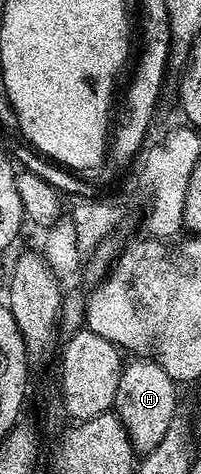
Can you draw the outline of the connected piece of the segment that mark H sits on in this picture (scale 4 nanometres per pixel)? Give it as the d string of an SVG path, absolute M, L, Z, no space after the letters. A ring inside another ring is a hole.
M131 358L124 363L117 382L113 411L125 426L127 437L131 439L136 453L145 454L153 450L153 446L165 438L165 430L169 430L169 422L173 422L180 407L175 388L177 389L177 381L169 378L169 374L165 374L165 370L161 370L161 366L153 359Z

